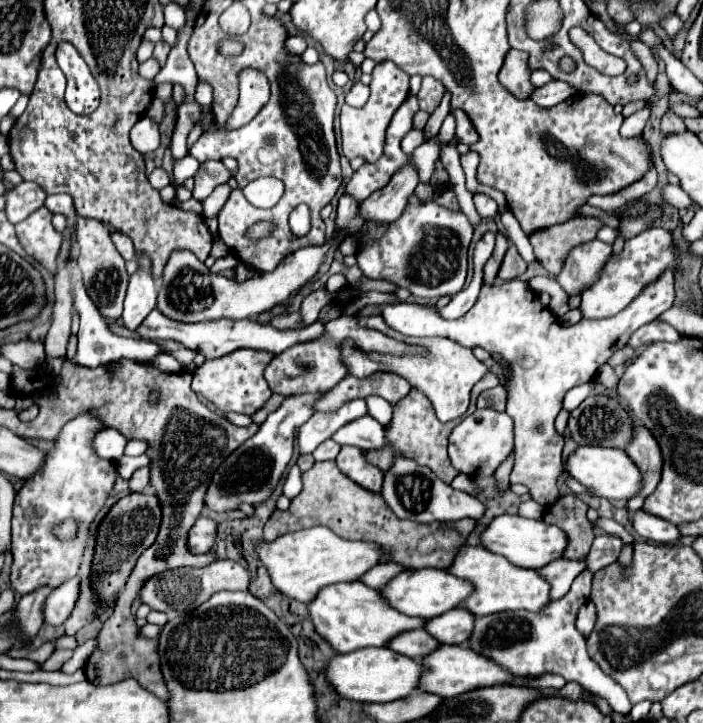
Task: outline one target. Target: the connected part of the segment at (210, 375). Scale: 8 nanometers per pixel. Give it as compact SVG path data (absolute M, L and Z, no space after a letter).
M236 349L224 357L208 359L202 367L194 371L192 389L214 403L222 413L234 411L254 415L272 397L272 391L264 379L264 369L272 361L272 357L272 353L264 353L260 349Z

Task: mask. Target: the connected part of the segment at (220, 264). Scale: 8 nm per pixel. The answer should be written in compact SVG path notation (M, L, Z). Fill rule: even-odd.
M228 253L228 255L220 257L220 259L216 259L216 263L210 267L210 271L212 271L212 273L218 273L218 271L222 271L222 269L234 269L236 265L238 265L238 259L236 259L232 253Z

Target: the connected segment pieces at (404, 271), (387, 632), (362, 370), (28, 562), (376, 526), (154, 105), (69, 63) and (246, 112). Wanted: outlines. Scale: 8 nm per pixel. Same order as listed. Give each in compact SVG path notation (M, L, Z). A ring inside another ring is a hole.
M412 195L404 215L398 221L390 223L388 233L374 245L364 247L364 249L360 247L360 251L356 253L358 267L362 269L366 277L392 281L422 299L438 299L442 295L456 295L464 287L464 281L466 281L466 253L472 241L472 231L474 229L466 217L456 217L456 213L448 213L448 209L444 209L442 205L436 205L434 201L420 203Z
M362 581L324 587L318 593L318 597L308 605L308 609L310 609L310 617L314 621L316 631L338 653L350 653L352 649L364 649L374 645L388 645L392 637L398 637L400 633L406 633L412 629L424 629L424 625L428 623L428 619L408 617L392 609L392 605L388 605L388 599L382 597L380 591L374 591Z
M382 315L360 317L360 325L378 329L378 331L382 331L390 337L396 337L400 341L406 341L406 343L424 345L428 349L428 355L426 357L416 357L416 355L414 357L412 355L392 357L392 355L362 353L362 351L356 351L350 341L344 341L344 345L342 345L344 363L348 365L350 375L364 379L364 377L370 377L372 373L396 373L398 377L406 377L406 381L410 383L412 389L420 389L432 401L432 407L440 421L450 421L450 419L456 419L466 413L472 387L484 377L484 373L488 373L488 367L484 363L480 363L470 349L456 345L456 341L448 341L448 337L430 337L430 339L428 337L404 337L402 333L396 333L394 329L390 329Z
M80 415L64 425L56 439L54 451L48 453L46 465L18 491L12 517L12 569L10 583L16 593L26 595L44 585L58 587L78 573L86 527L94 515L102 509L114 479L116 463L100 459L92 451L92 437L102 431L100 423L92 415ZM66 519L80 521L76 537L60 541L52 529Z
M334 461L314 463L314 467L302 473L302 491L290 501L286 511L274 509L270 519L264 525L264 539L274 541L284 533L292 533L298 529L324 525L336 531L338 537L356 539L356 541L374 541L388 551L388 557L396 563L406 565L408 569L436 567L448 569L456 559L458 549L464 545L466 537L472 533L472 519L448 521L448 523L416 523L408 519L398 519L382 501L380 495L368 493L368 489L348 481L344 473L336 467ZM426 539L432 539L428 545Z
M152 97L152 101L150 101L150 105L148 105L148 109L144 111L144 117L148 117L148 119L152 119L154 123L162 123L162 119L164 119L164 115L166 115L166 105L164 105L164 101L160 99L160 97Z
M60 43L56 47L56 61L67 79L64 100L74 113L88 115L98 107L100 91L86 61L80 57L72 43Z
M246 67L238 73L239 100L226 122L226 131L240 129L251 121L268 101L268 79L258 69Z

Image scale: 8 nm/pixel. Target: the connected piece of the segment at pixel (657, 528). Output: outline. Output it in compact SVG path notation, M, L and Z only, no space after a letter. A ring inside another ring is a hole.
M636 511L632 525L638 535L642 535L646 541L652 541L658 545L672 545L672 543L678 543L682 537L676 525L672 525L664 519L658 519L654 515L648 515L644 511Z

